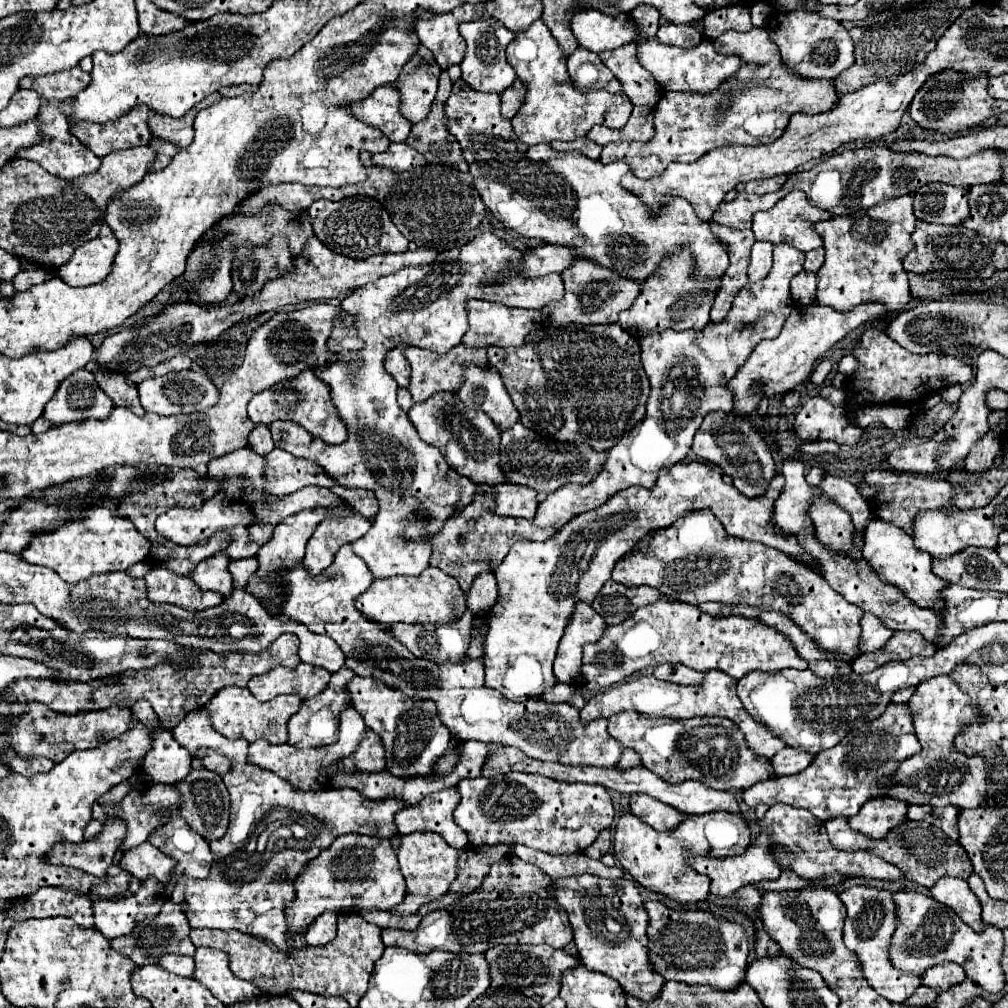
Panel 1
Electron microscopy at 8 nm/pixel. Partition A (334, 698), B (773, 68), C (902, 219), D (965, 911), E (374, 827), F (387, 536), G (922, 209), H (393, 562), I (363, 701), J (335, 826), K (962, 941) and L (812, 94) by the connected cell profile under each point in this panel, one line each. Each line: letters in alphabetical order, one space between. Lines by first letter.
A
B L
C
D
E J
F H
G
I
K

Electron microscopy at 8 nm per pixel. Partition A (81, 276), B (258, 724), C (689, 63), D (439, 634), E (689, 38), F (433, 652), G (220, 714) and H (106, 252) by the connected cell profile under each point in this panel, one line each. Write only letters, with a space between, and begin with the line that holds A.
A H
B G
C
D F
E

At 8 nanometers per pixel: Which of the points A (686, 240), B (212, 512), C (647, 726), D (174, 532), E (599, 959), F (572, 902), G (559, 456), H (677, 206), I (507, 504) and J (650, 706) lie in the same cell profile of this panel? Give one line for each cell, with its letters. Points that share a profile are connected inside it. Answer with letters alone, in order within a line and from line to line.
A H
B D
C
E F
G
I
J

